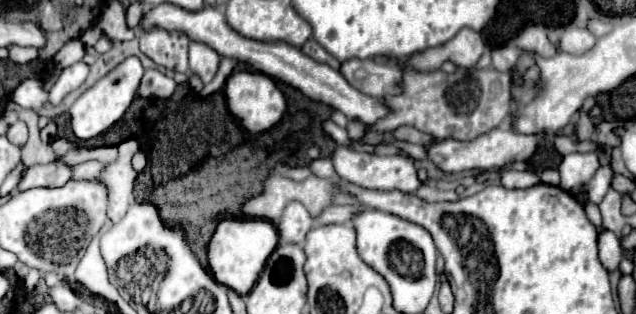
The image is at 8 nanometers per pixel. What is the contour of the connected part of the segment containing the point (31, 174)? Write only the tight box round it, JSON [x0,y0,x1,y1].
[19,163,71,191]

